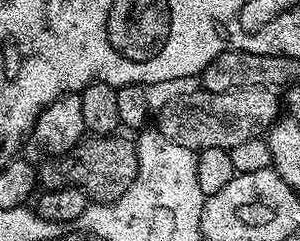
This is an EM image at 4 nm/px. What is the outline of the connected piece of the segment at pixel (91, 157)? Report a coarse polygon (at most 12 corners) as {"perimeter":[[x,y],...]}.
{"perimeter":[[84,137],[37,171],[113,203],[135,179],[135,143]]}

